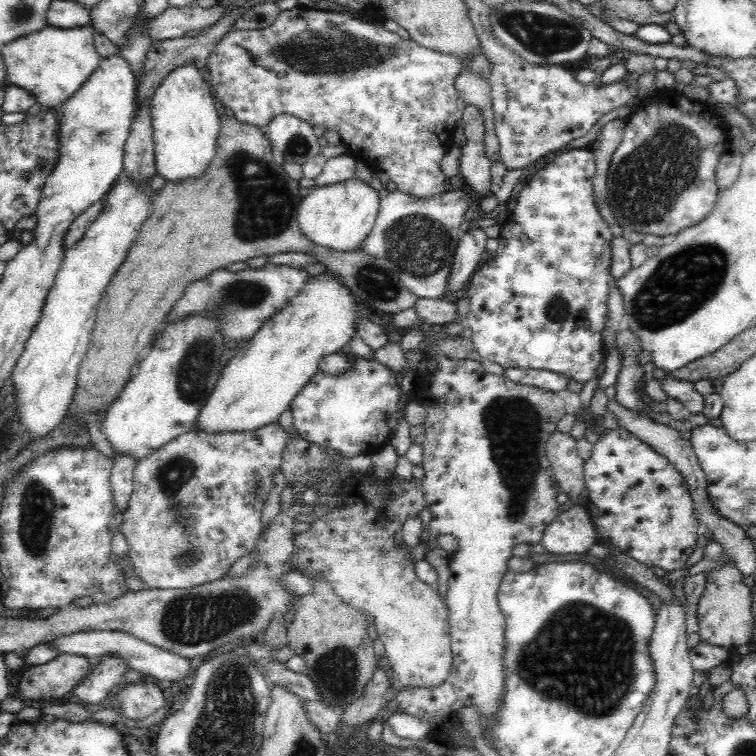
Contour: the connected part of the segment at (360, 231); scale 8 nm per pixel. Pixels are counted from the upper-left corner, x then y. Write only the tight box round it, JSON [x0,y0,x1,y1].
[298,177,379,252]

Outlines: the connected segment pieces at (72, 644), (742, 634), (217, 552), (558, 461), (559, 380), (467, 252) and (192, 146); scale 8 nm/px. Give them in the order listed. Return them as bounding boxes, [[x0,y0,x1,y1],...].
[[50,630,193,687],[697,562,755,650],[119,423,291,589],[546,432,586,504],[502,368,568,392],[447,229,487,294],[151,63,222,182]]

